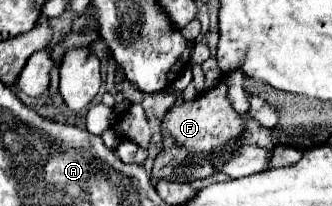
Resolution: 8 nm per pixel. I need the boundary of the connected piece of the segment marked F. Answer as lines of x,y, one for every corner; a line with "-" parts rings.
219,81
213,89
201,93
197,99
177,103
165,115
161,125
165,135
165,149
157,155
153,163
153,185
163,179
173,183
191,183
215,173
215,167
211,167
213,155
221,149
229,149
239,139
245,123
245,117
231,109
225,85
227,83

